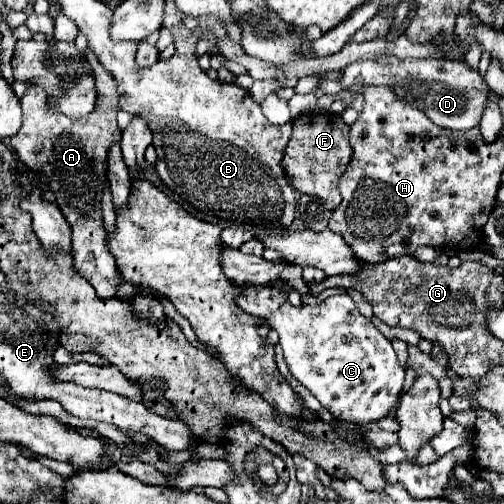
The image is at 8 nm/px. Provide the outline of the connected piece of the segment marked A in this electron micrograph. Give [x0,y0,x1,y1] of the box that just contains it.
[11,85,125,299]

